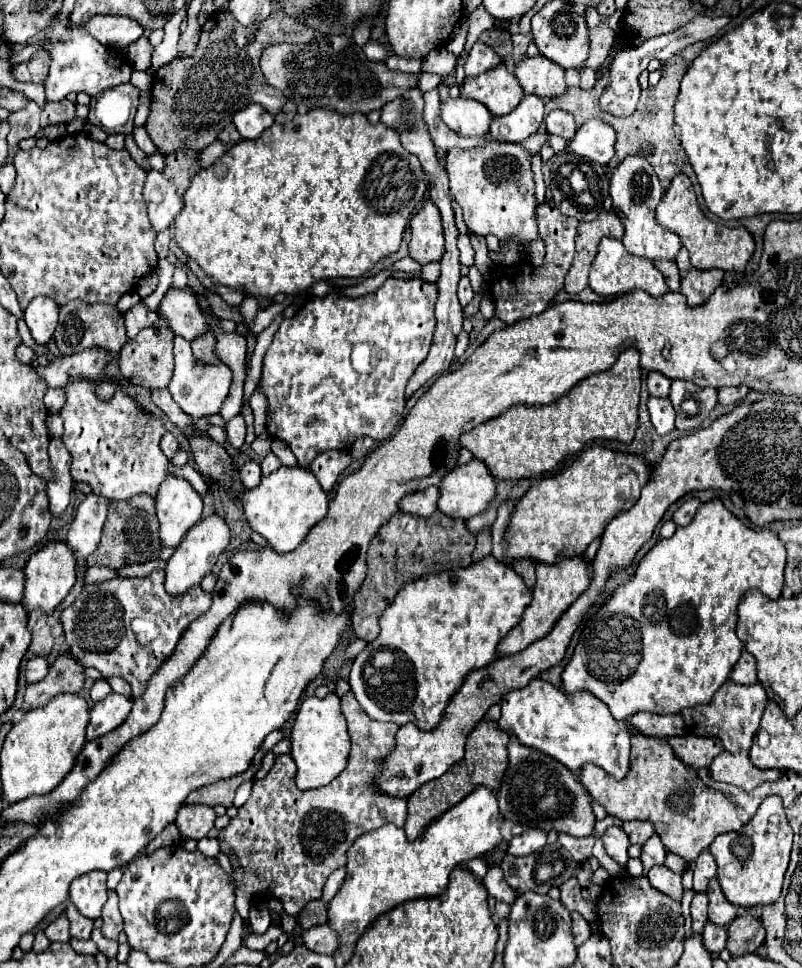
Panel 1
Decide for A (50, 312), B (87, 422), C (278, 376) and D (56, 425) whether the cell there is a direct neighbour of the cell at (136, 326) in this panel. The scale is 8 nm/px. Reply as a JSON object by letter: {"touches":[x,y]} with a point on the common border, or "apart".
{"A":"apart","B":"apart","C":"apart","D":"apart"}

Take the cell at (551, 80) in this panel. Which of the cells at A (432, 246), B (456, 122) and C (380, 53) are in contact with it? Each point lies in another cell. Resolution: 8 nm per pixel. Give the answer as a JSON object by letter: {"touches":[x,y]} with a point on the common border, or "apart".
{"A":"apart","B":"apart","C":"apart"}

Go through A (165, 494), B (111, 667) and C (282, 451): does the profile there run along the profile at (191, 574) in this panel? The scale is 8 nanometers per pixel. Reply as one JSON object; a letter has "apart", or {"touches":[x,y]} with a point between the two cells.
{"A":{"touches":[187,531]},"B":{"touches":[174,595]},"C":"apart"}

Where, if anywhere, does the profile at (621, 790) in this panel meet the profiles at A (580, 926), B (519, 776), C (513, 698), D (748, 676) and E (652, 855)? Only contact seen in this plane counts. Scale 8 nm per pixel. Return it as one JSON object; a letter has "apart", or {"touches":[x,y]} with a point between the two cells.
{"A":"apart","B":{"touches":[584,787]},"C":{"touches":[606,771]},"D":"apart","E":{"touches":[661,841]}}

